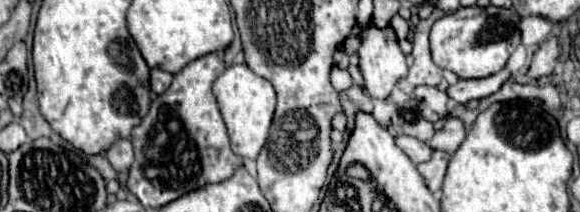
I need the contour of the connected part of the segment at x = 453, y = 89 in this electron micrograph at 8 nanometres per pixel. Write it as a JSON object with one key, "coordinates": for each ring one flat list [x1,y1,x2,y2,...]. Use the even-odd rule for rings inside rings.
{"coordinates":[[503,67,501,71,485,77,485,79,459,79,457,85,451,85,447,89,447,95,451,99,455,99,457,103,467,103,471,99,483,99,483,97,489,97,493,95,495,91,501,89,501,85,509,79,509,69]]}

